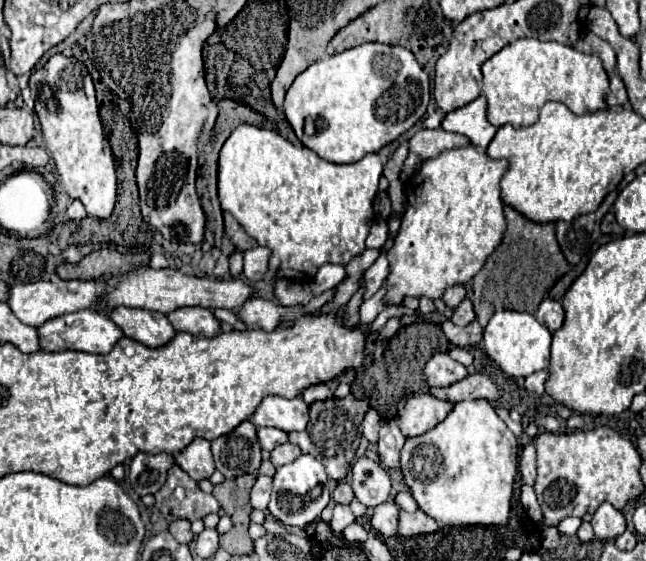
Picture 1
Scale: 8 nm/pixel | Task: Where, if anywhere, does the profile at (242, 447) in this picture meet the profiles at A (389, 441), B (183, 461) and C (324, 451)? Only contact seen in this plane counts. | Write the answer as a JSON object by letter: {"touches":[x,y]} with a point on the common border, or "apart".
{"A":"apart","B":{"touches":[212,456]},"C":"apart"}

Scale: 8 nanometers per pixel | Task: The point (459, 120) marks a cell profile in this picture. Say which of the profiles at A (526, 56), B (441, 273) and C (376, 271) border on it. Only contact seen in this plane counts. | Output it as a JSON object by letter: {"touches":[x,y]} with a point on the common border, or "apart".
{"A":{"touches":[485,112]},"B":{"touches":[476,146]},"C":"apart"}

